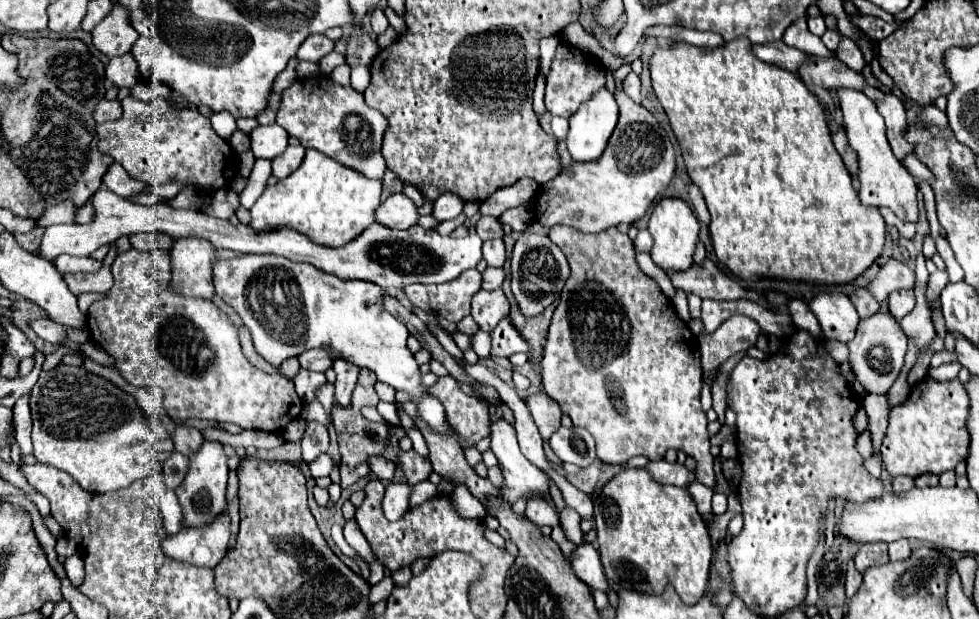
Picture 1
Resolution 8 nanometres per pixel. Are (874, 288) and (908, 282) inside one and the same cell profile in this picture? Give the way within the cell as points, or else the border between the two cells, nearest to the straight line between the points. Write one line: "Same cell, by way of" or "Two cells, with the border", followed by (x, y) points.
Same cell, by way of (891, 283)

